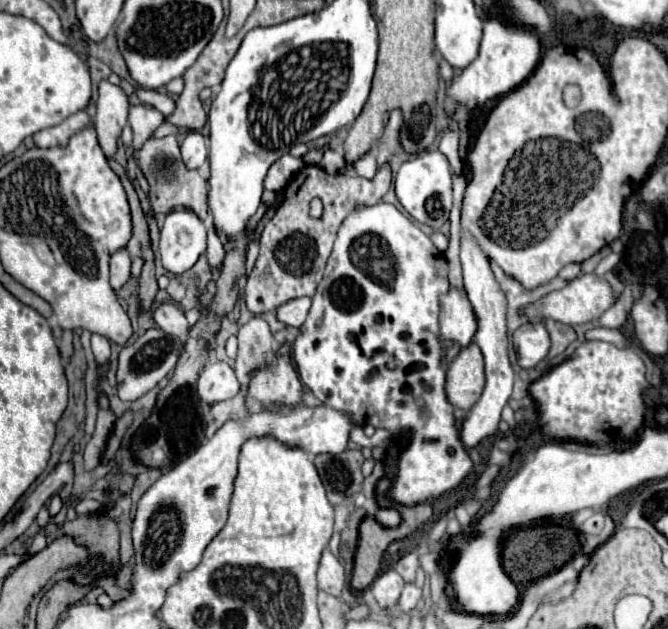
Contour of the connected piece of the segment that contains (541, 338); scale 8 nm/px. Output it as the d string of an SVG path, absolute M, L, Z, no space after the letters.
M526 323L516 329L514 349L518 355L518 365L524 369L536 367L550 349L550 337L542 323Z

